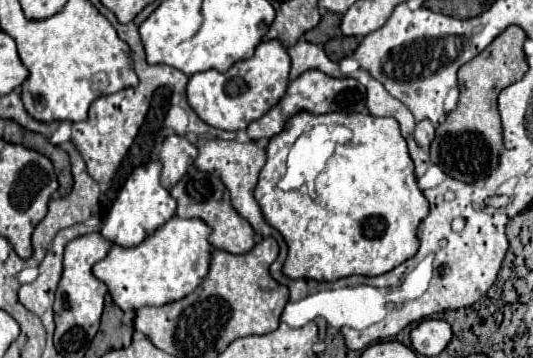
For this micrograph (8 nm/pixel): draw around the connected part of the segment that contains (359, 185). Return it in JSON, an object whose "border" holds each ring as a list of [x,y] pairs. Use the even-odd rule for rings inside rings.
{"border":[[[301,111],[295,117],[291,117],[285,123],[285,129],[279,135],[275,135],[267,145],[267,163],[259,173],[255,199],[263,209],[265,221],[283,235],[289,247],[289,255],[283,265],[283,273],[289,279],[337,281],[349,275],[365,275],[365,277],[383,275],[417,253],[419,249],[417,227],[429,213],[429,203],[421,193],[421,189],[417,187],[413,161],[409,157],[407,143],[399,131],[399,123],[393,117],[373,117],[353,111],[339,111],[327,115],[313,115]],[[319,123],[325,123],[327,127],[345,129],[347,141],[343,141],[341,143],[343,147],[339,147],[329,159],[329,175],[323,173],[317,177],[317,197],[311,199],[307,187],[281,191],[277,183],[285,173],[285,161],[291,145],[297,141],[301,133],[309,131],[313,125]]]}

